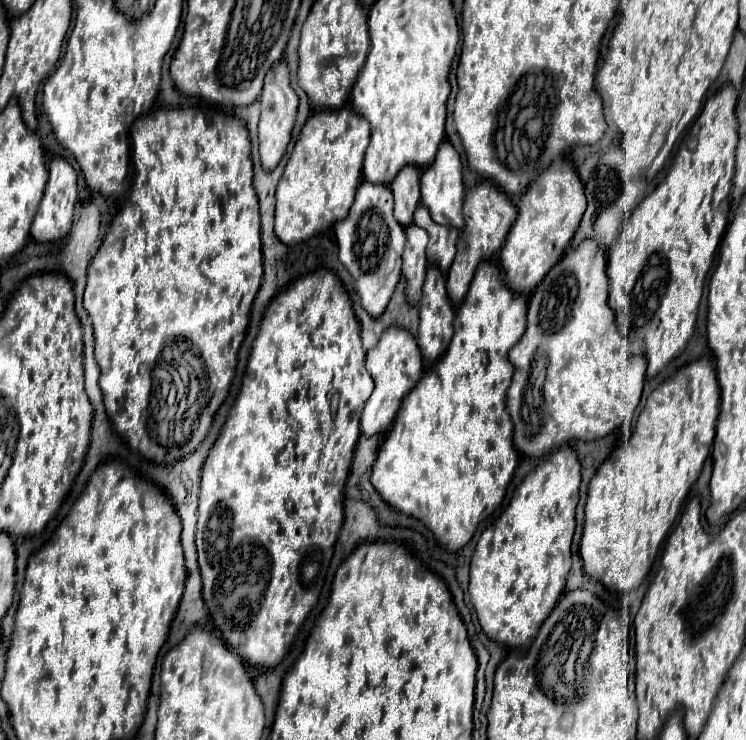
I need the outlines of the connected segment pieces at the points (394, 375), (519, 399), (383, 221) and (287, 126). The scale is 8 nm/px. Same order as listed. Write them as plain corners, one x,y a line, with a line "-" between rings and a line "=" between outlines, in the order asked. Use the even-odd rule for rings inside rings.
389,326
381,334
377,346
367,352
367,370
373,376
375,390
361,414
361,434
369,438
379,432
383,434
391,428
403,396
417,384
417,380
423,374
423,358
421,358
421,350
417,346
415,336
407,328
=
587,238
587,242
581,242
577,248
569,250
549,272
547,276
541,280
541,284
533,290
531,298
529,298
529,312
527,312
527,330
521,336
521,340
509,350
509,362
513,364
515,372
513,372
513,382
507,390
507,410
513,422
513,444
517,446
517,450
525,456
531,458
539,458
547,452
553,452
555,448
567,444
569,440
597,440
607,436
611,430
615,430
617,426
621,426
623,422
633,418
633,412
639,404
641,398
641,390
643,390
643,382
645,382
645,370
647,370
647,360
643,356
635,356
629,352
629,342
619,334
617,326
615,326
615,312
607,306
607,256
605,252
601,252
599,242
595,242
595,238
=
363,180
355,190
355,202
349,216
335,224
339,260
355,280
363,308
373,316
381,316
387,308
395,286
401,278
401,254
405,248
405,230
393,218
393,194
385,184
=
281,58
279,66
271,66
271,70
267,72
265,84
263,84
263,94
259,96
261,100
261,122
259,122
259,152
261,152
261,164
265,170
273,170
279,160
285,154
285,148
291,140
291,130
295,124
295,116
297,116
297,94
291,88
289,82
289,68
287,68
287,60

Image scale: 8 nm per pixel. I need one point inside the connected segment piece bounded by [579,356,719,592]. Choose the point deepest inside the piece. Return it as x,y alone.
643,484

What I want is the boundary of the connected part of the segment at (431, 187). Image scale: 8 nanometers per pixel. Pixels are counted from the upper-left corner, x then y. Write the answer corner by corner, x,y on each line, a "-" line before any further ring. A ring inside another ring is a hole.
443,142
437,150
437,156
433,160
433,164
429,164
427,168
421,170
421,202
429,208
431,218
437,224
443,226
455,226
455,228
463,228
463,196
465,196
465,186
461,180
461,160
459,160
459,152
453,148
451,142

